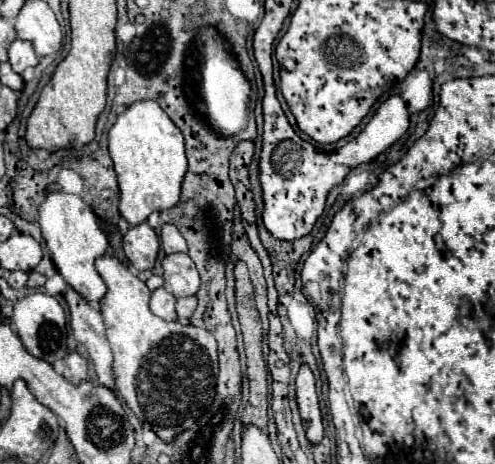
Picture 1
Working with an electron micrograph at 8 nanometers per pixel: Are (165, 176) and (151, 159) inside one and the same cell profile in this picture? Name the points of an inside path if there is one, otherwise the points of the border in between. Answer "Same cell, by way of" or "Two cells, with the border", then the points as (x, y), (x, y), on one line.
Same cell, by way of (155, 170)

